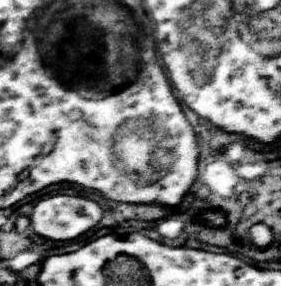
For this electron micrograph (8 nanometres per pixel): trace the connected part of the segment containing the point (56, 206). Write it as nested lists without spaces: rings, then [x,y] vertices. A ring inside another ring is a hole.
[[[53,195],[41,199],[31,213],[31,229],[51,241],[67,241],[95,227],[103,217],[103,209],[87,199],[73,195]]]

